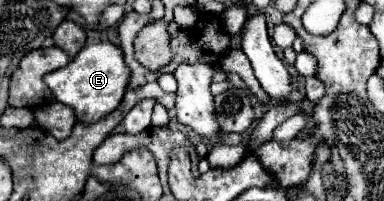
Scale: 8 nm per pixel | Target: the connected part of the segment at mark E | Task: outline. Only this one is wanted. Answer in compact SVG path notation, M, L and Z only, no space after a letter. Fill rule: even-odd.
M98 42L84 46L68 66L44 76L44 84L52 90L56 102L70 106L80 124L92 124L110 114L120 104L126 82L128 82L128 68L124 64L122 48L114 46L112 42Z

